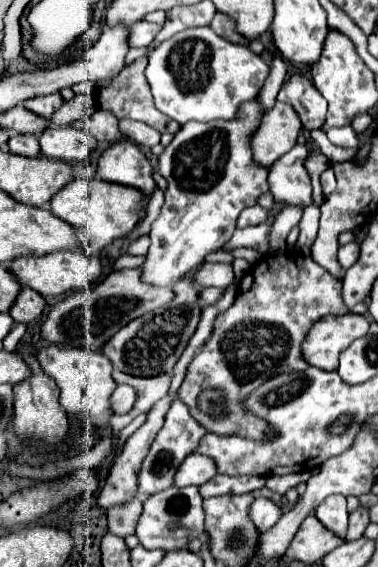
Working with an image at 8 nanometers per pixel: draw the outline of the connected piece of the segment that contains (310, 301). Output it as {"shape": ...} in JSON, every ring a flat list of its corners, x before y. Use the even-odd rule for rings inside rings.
{"shape":[[294,250,264,254,254,262,240,280,236,302,216,318,212,336,192,358,186,378,178,390,178,396,190,406,192,416,196,416,208,432,242,434,246,438,262,440,266,436,266,424,260,418,246,414,242,398,272,376,306,370,310,366,302,356,302,340,312,324,322,316,348,312,341,292,340,278,326,272,310,256,300,256],[208,388,222,390,226,404,230,406,230,416,214,418,198,408,198,394]]}

